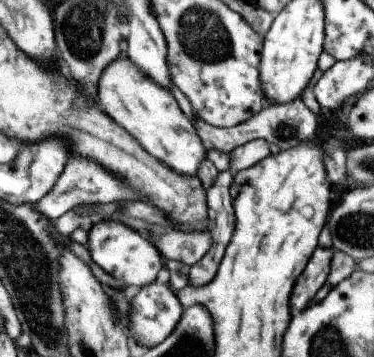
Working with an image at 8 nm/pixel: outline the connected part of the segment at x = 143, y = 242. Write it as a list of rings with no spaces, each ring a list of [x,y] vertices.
[[[118,219],[95,220],[88,232],[86,247],[94,263],[125,285],[147,287],[165,266],[165,258],[150,238]]]

